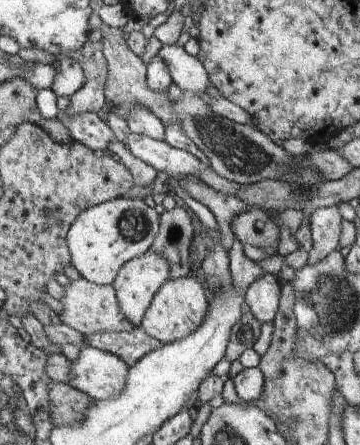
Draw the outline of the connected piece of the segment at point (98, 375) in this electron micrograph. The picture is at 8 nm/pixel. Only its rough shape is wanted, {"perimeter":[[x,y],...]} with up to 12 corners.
{"perimeter":[[85,346],[68,384],[105,400],[123,391],[128,365]]}

